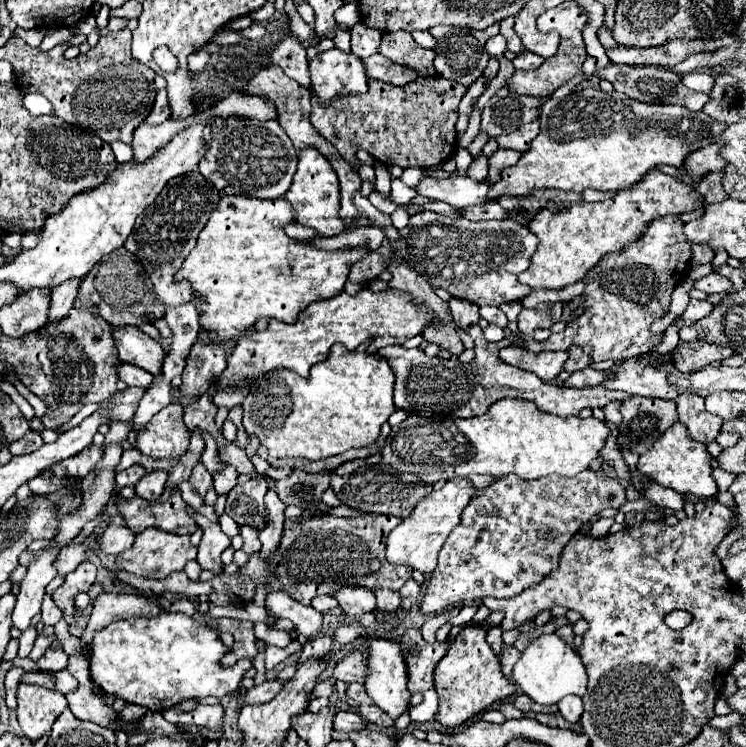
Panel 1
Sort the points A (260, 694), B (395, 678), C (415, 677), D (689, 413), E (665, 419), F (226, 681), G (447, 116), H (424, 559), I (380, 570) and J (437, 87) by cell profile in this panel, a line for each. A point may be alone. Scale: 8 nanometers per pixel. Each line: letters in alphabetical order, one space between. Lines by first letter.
A
B
C
D
E
F
G J
H
I

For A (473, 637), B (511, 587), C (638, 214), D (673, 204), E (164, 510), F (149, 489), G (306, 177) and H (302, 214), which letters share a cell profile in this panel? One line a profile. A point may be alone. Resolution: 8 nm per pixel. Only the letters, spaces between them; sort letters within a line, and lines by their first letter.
A
B
C D
E
F
G H

